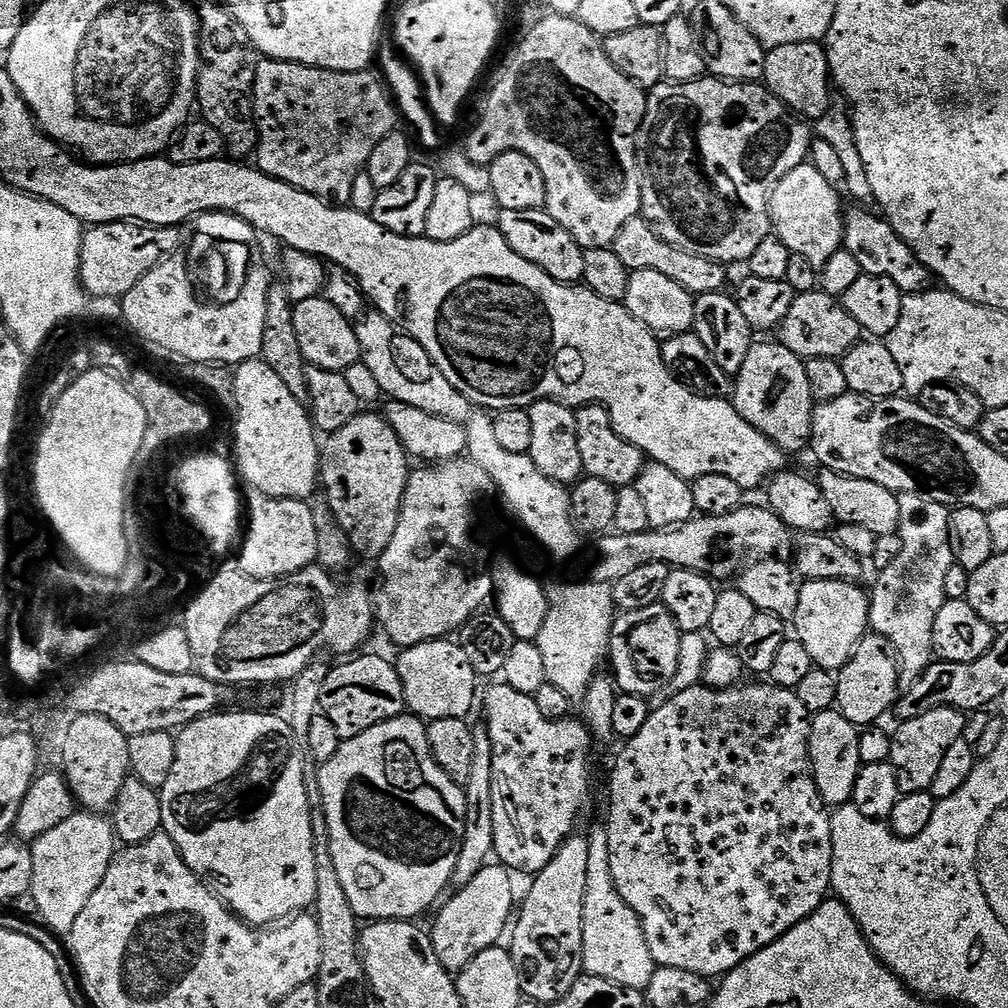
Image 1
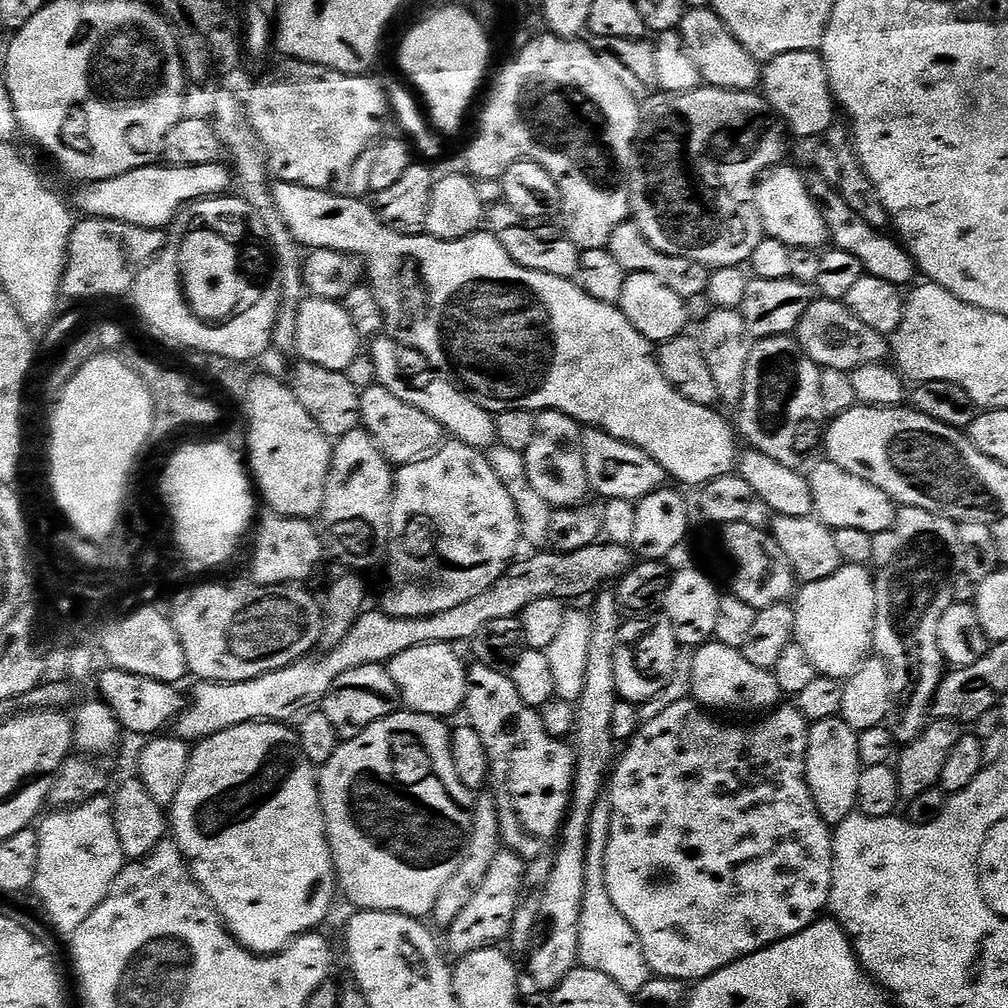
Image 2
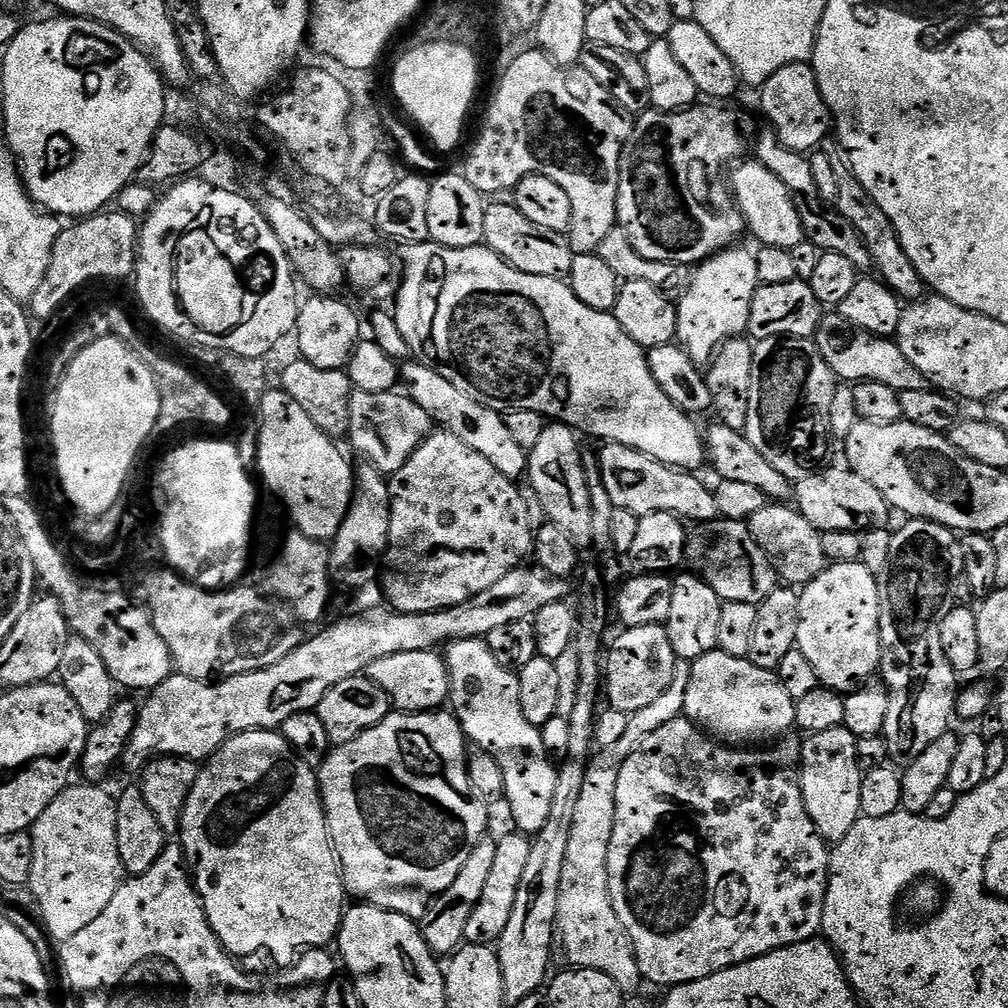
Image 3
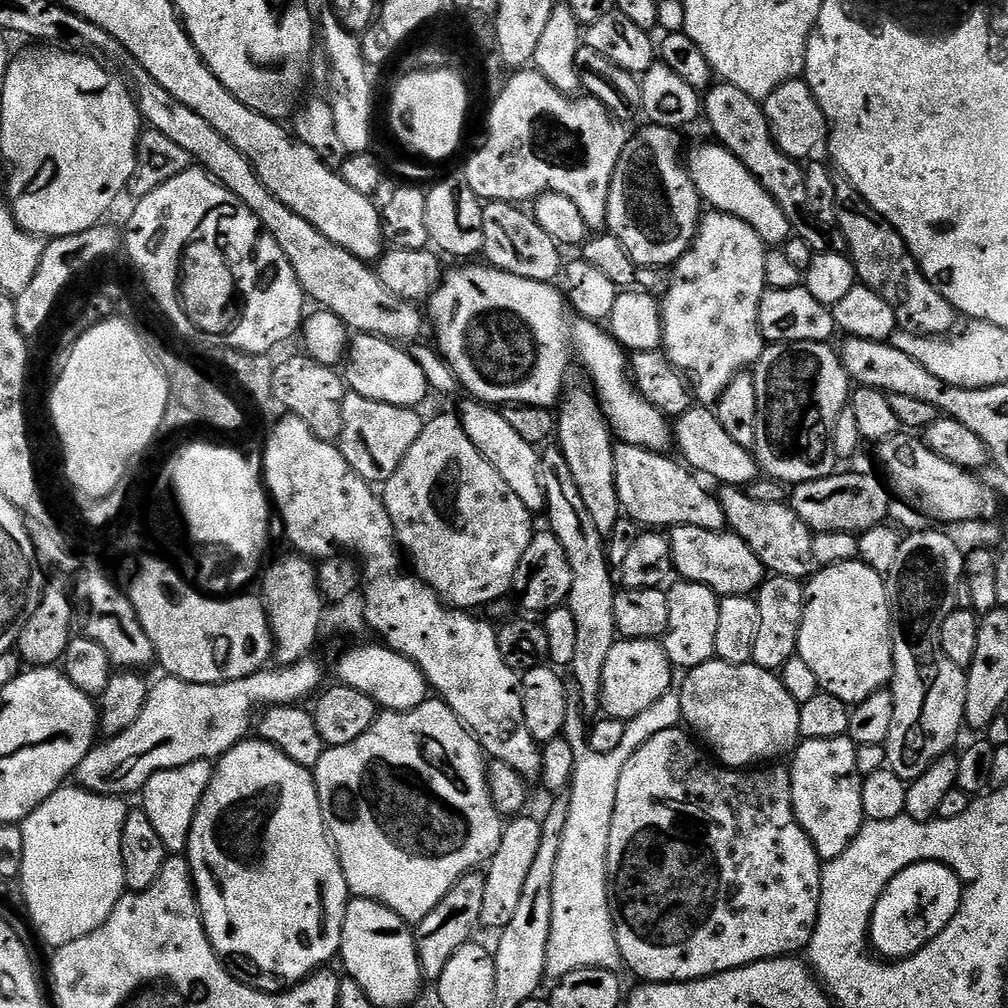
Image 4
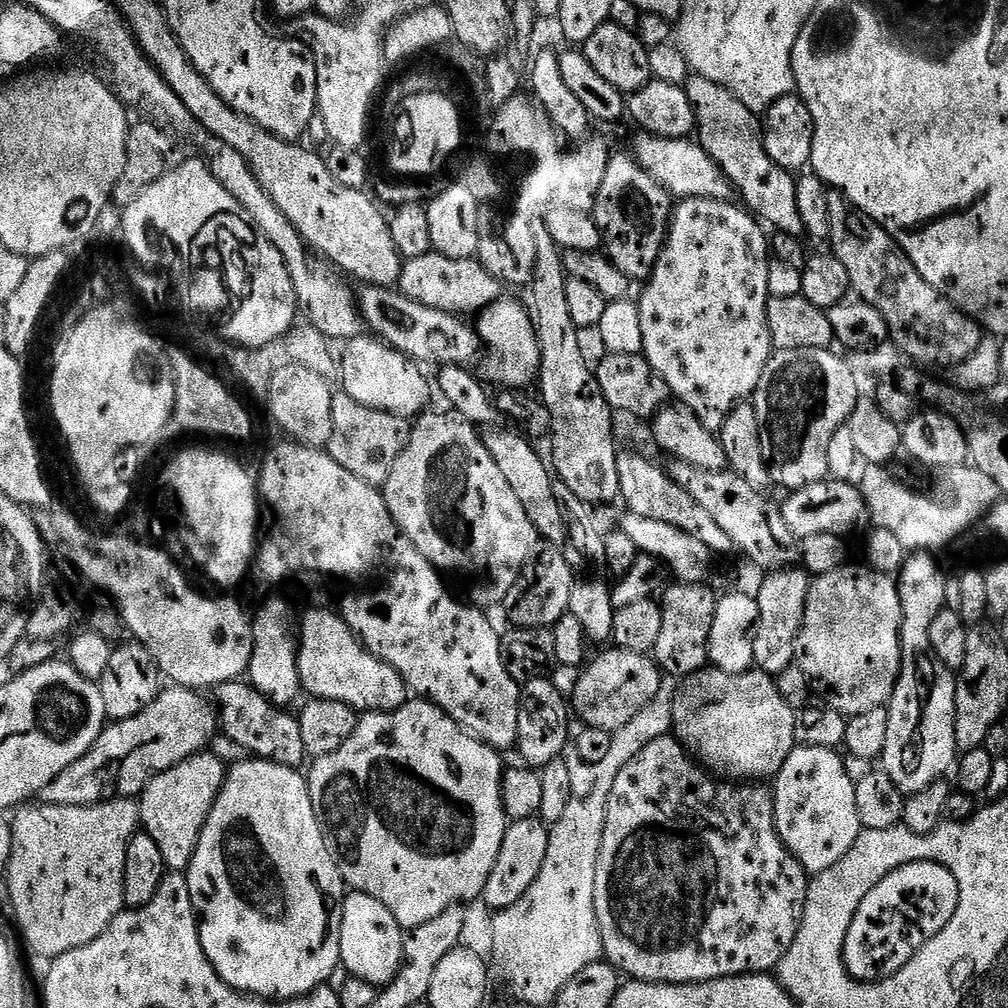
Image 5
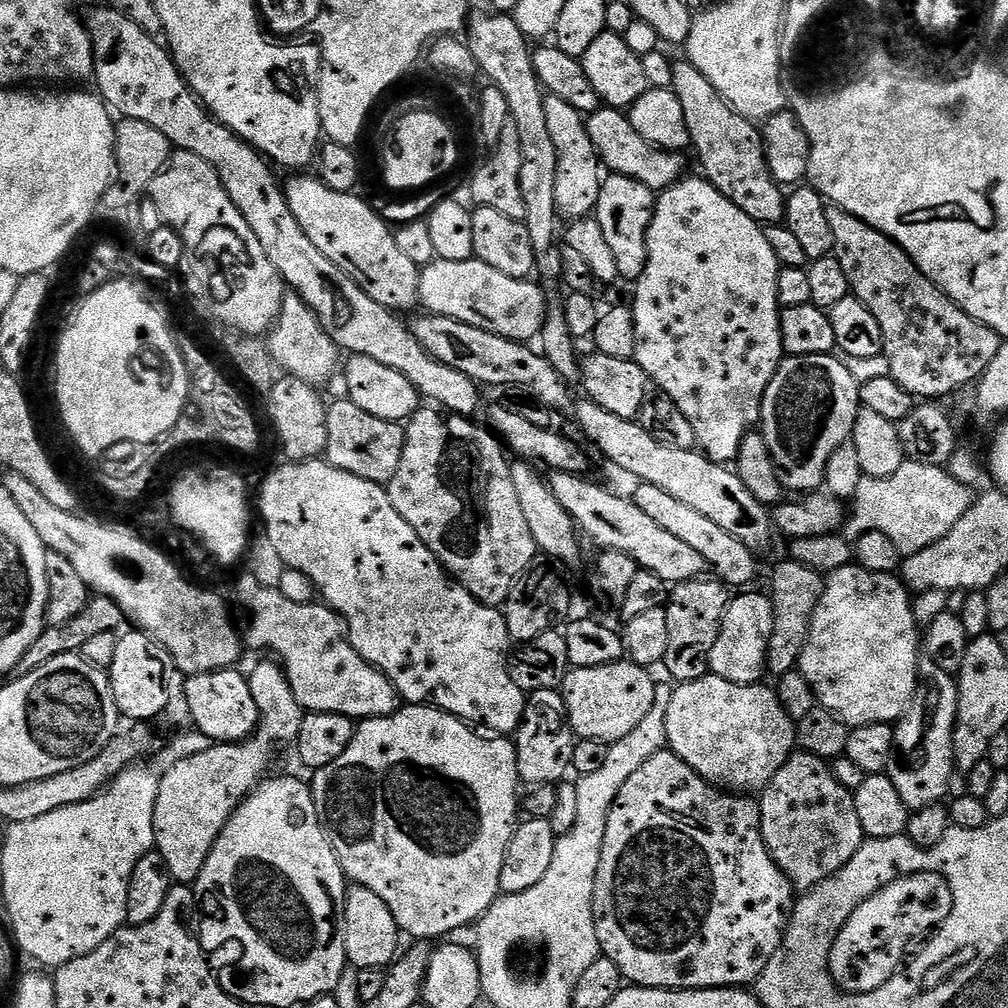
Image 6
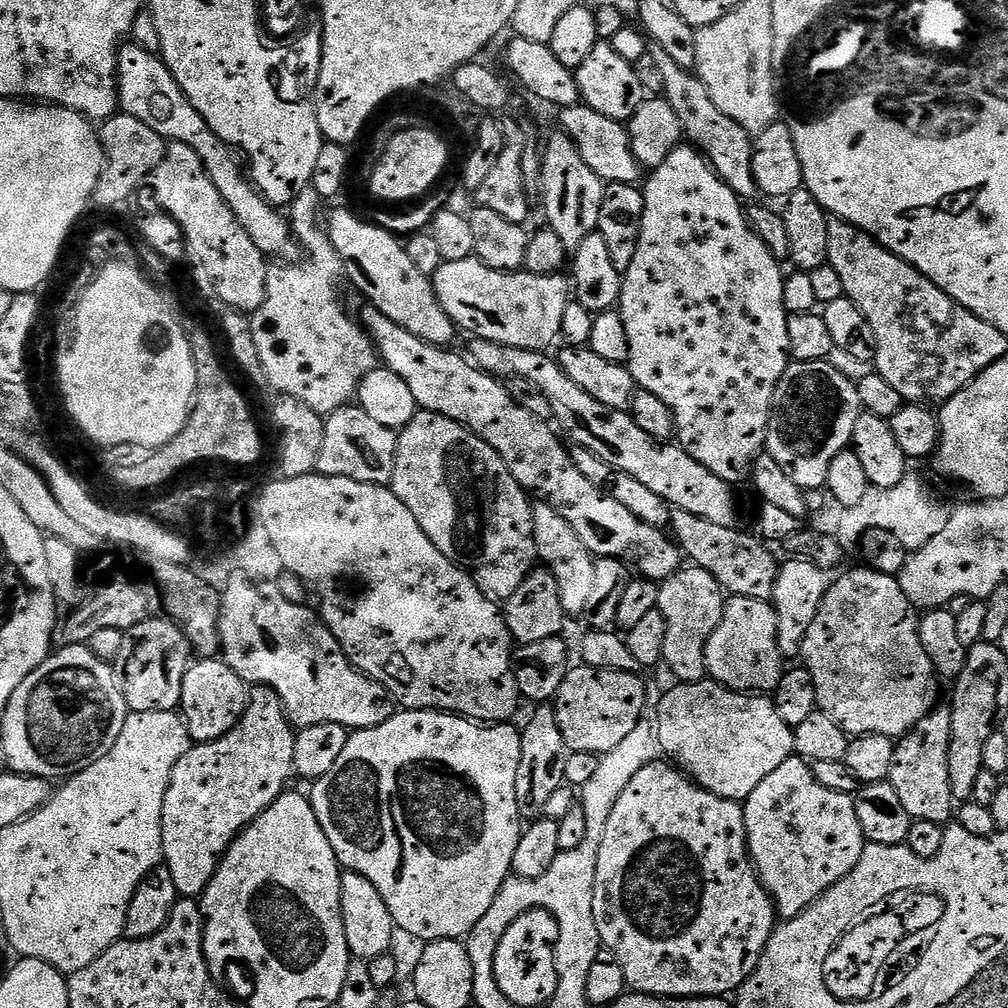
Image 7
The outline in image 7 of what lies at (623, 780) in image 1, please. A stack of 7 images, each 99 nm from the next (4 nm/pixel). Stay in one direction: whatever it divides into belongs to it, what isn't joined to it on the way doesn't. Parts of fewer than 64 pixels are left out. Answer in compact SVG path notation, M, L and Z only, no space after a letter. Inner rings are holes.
M657 762L642 766L642 770L638 770L638 774L630 778L630 786L622 790L618 802L614 802L614 810L610 810L606 834L602 834L602 846L598 846L598 862L594 874L594 926L598 926L601 945L618 962L618 966L622 966L622 974L626 974L629 989L642 996L727 997L739 990L746 978L750 978L750 974L754 974L777 923L776 903L772 901L772 894L765 890L764 883L752 864L752 855L748 853L743 803L739 800L727 800L701 788L695 780L671 763Z

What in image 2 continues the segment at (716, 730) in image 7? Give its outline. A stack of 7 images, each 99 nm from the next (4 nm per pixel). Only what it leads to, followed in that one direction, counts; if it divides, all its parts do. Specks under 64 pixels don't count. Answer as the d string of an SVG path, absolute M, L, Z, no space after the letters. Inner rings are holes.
M709 642L692 655L691 699L705 710L720 712L756 712L764 714L781 703L782 693L775 671L754 666L739 648ZM717 708L717 709L716 709ZM720 711L720 712L719 712Z

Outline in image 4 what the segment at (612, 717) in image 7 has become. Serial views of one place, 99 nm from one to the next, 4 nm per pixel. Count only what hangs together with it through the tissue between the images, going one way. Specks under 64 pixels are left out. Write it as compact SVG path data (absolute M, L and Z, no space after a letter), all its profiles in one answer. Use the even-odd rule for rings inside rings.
M617 639L606 657L606 670L602 670L604 695L600 698L600 706L603 715L627 722L642 714L646 706L658 702L658 698L662 698L662 694L666 694L666 690L672 688L673 667L659 639Z

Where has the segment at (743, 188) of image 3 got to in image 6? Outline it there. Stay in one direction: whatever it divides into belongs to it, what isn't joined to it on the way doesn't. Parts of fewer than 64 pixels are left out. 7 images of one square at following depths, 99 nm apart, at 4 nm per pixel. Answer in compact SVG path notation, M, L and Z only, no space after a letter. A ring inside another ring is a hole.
M601 106L587 117L586 123L590 142L600 158L601 165L609 173L634 178L657 194L685 175L685 157L681 153L664 152L660 148L655 148L653 144L648 144L646 138L642 138L642 134L634 130L634 126L621 109Z

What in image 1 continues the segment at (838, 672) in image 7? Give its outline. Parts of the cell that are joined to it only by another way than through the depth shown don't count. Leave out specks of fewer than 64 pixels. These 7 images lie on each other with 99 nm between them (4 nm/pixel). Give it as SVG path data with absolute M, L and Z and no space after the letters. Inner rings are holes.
M804 580L801 583L798 594L798 610L790 617L790 624L794 629L795 639L800 640L802 646L806 646L806 651L810 653L815 667L829 670L844 668L846 662L850 662L858 642L869 631L868 606L870 596L865 589L863 592L860 587L859 583L846 580Z

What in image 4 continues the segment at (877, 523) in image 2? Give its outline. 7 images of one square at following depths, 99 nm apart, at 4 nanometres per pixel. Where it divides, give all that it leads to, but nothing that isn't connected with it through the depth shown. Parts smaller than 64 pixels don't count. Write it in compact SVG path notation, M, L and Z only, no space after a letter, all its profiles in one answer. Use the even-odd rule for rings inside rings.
M844 472L841 476L825 474L818 480L795 485L790 492L790 506L813 533L859 534L889 519L890 492L883 483L881 484L874 477L863 476L860 472Z

